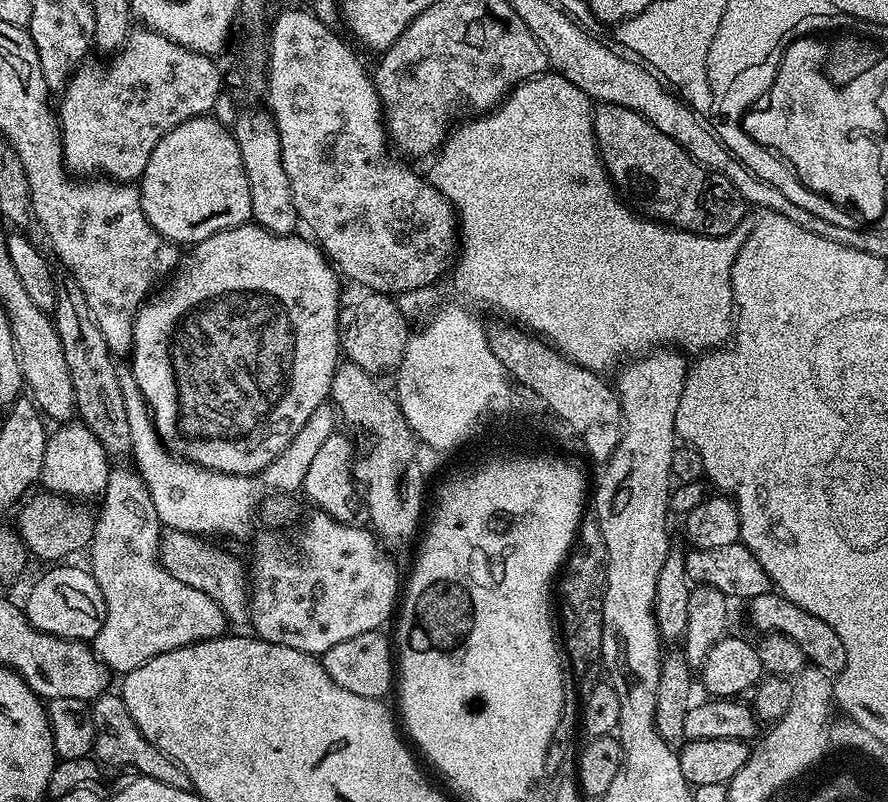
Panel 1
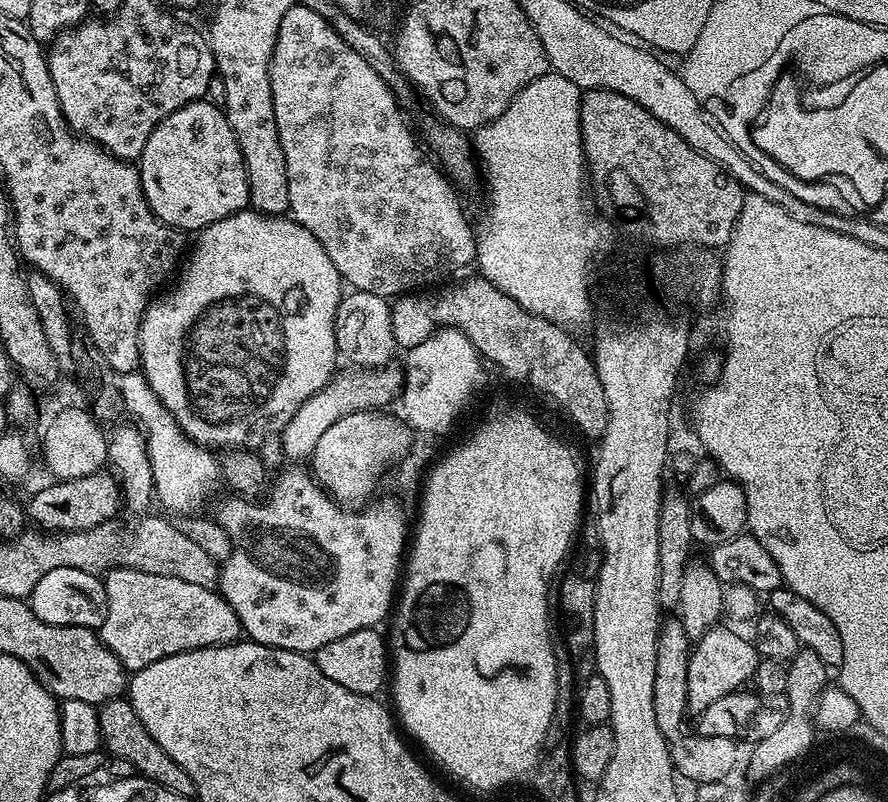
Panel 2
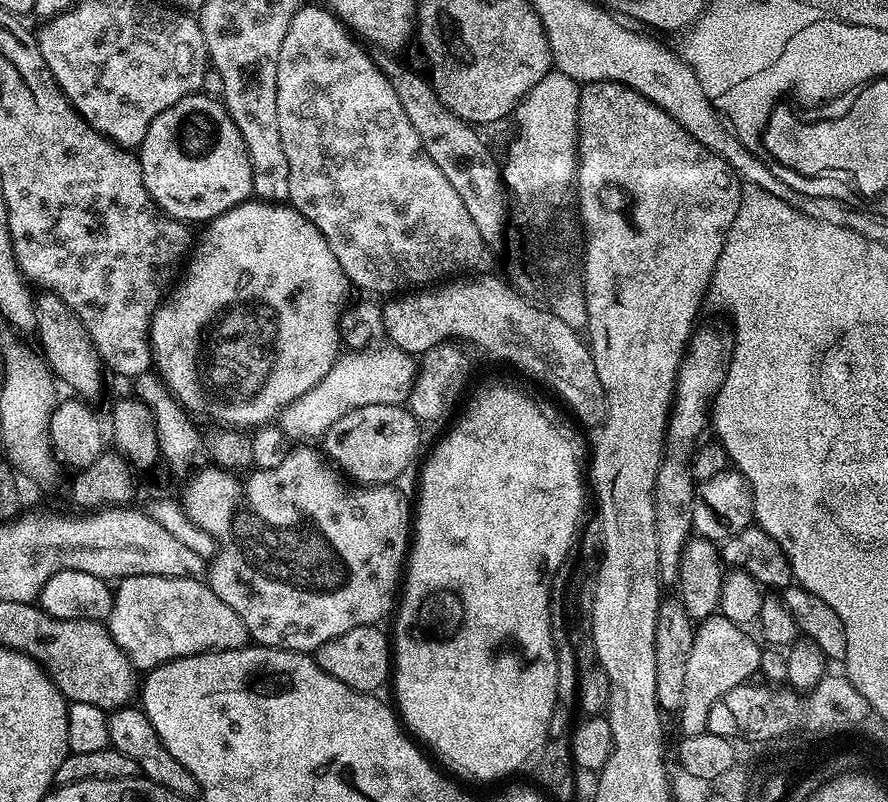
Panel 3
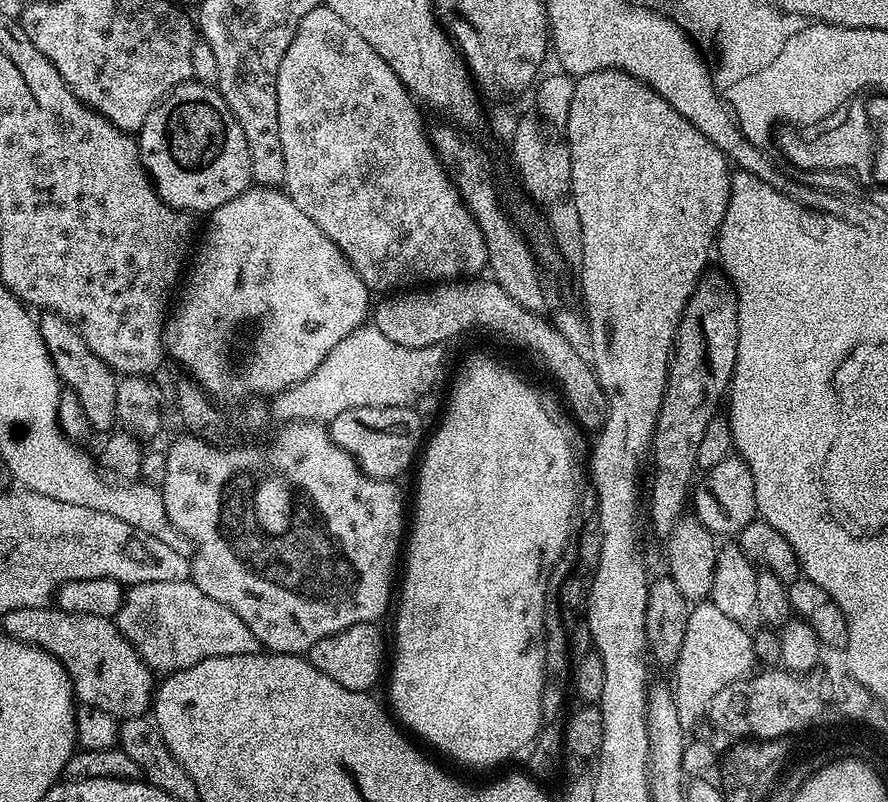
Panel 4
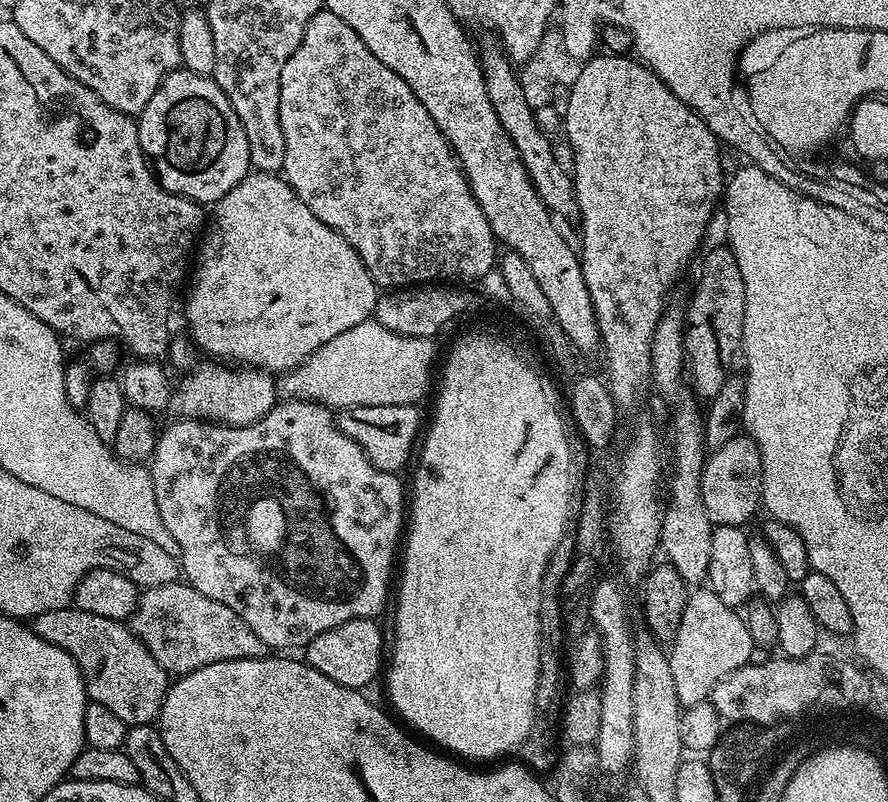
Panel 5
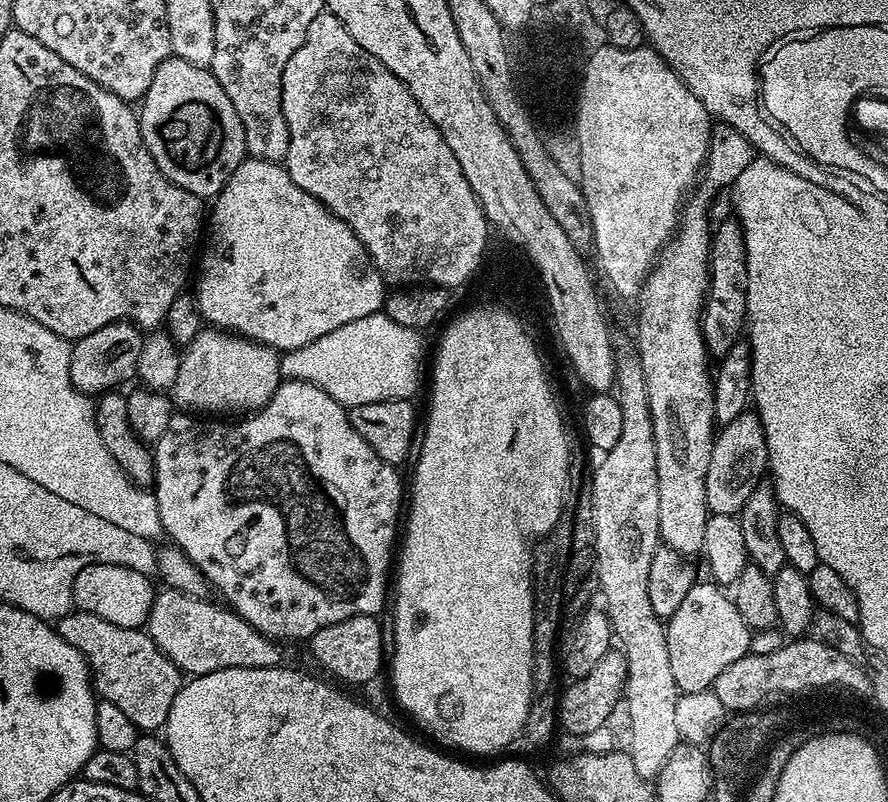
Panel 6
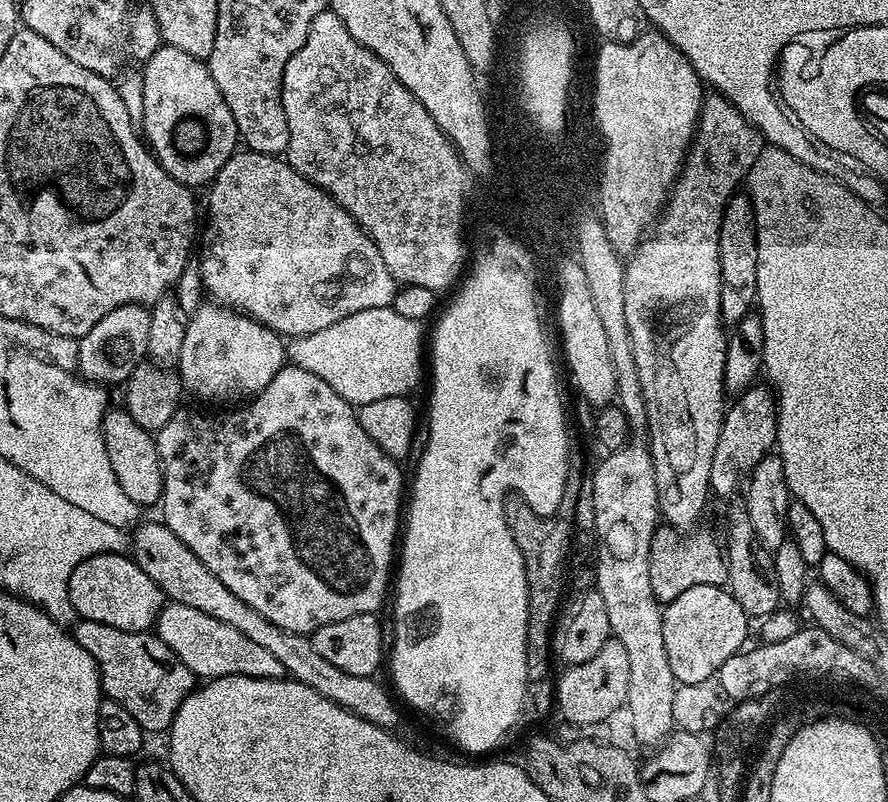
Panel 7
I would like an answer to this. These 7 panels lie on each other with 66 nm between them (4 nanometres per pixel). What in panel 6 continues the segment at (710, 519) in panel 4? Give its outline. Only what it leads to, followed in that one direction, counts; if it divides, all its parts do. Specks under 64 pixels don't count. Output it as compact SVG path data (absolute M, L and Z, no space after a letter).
M745 410L734 421L723 425L712 441L710 466L706 466L706 506L709 513L739 517L742 506L746 506L746 498L754 494L768 471L764 427L755 411Z

